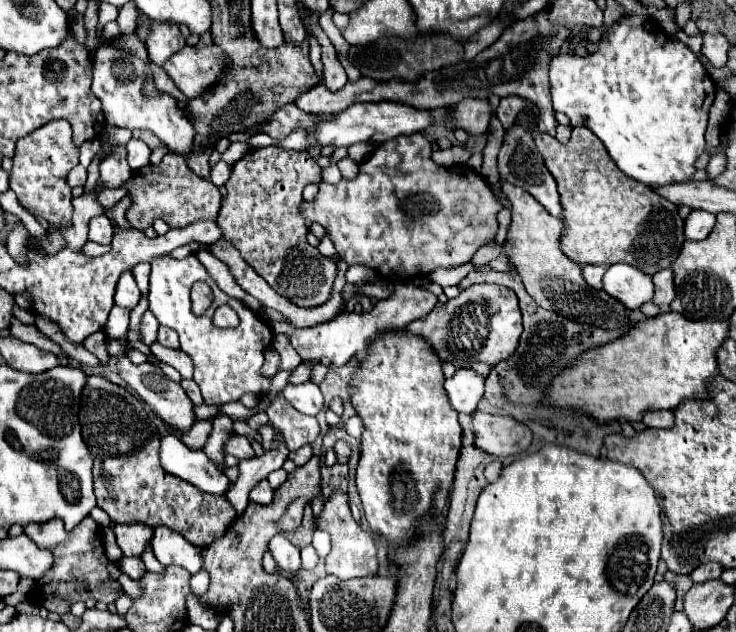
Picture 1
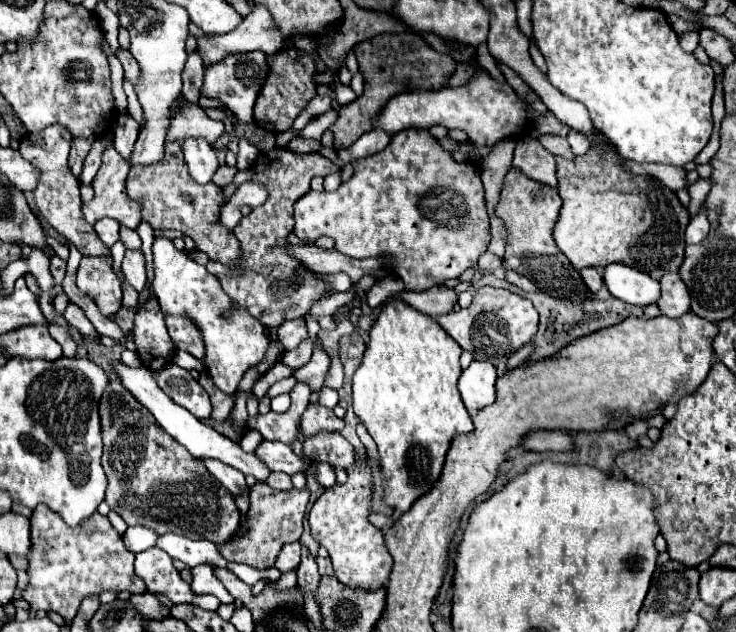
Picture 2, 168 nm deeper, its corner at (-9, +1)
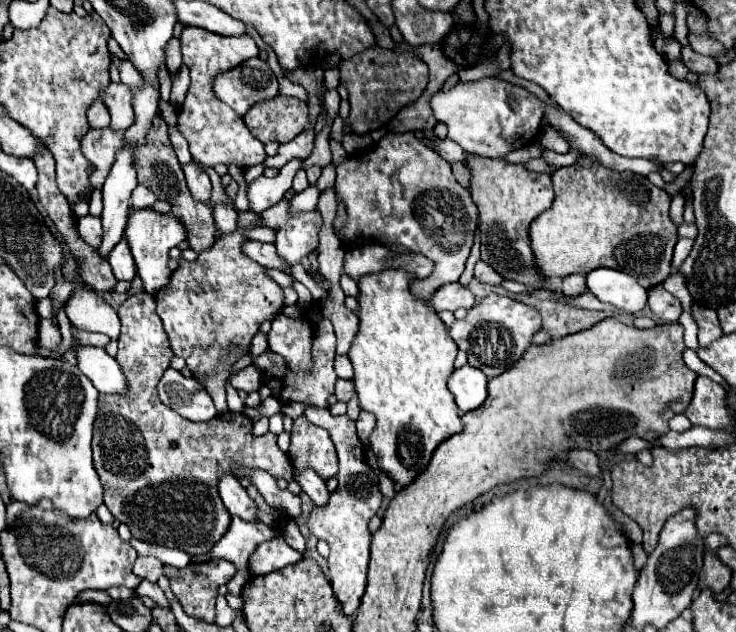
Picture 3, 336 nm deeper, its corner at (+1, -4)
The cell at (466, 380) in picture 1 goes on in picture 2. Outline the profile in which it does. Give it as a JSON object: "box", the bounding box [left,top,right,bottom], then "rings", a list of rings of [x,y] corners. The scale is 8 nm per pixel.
{"box":[458,362,496,414],"rings":[[[472,362],[458,380],[458,390],[462,394],[464,406],[470,414],[476,414],[484,406],[496,400],[496,368],[490,362]]]}

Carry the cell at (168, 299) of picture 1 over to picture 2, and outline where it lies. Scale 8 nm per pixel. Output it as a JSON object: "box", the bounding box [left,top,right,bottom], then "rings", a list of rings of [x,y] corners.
{"box":[152,238,270,394],"rings":[[[156,238],[152,252],[154,252],[152,292],[158,298],[162,312],[166,316],[188,318],[198,326],[206,348],[204,366],[208,374],[224,394],[234,394],[244,372],[264,360],[264,354],[270,344],[266,328],[258,320],[254,320],[248,310],[238,308],[238,304],[230,300],[230,296],[222,290],[220,280],[214,274],[210,274],[206,266],[188,258],[186,252],[176,250],[172,240]]]}

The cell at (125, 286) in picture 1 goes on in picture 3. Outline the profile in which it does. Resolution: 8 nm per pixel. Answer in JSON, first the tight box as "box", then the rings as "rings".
{"box":[108,239,136,281],"rings":[[[120,239],[120,243],[110,251],[108,263],[112,265],[112,271],[118,281],[132,281],[136,275],[136,265],[130,253],[130,247],[126,239]]]}

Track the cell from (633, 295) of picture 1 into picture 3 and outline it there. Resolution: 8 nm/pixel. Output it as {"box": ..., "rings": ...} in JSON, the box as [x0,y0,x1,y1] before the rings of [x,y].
{"box":[586,267,646,313],"rings":[[[600,267],[586,275],[588,289],[604,303],[610,303],[628,313],[640,313],[646,307],[646,289],[636,281],[636,277]]]}

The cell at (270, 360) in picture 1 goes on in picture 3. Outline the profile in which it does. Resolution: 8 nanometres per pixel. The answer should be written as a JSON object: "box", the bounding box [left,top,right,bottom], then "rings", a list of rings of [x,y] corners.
{"box":[250,331,268,357],"rings":[[[258,331],[256,335],[254,335],[254,339],[252,339],[252,345],[250,345],[250,353],[252,353],[252,357],[256,357],[256,355],[260,355],[260,351],[264,351],[264,349],[268,349],[268,343],[266,343],[266,333],[262,333],[262,331]]]}

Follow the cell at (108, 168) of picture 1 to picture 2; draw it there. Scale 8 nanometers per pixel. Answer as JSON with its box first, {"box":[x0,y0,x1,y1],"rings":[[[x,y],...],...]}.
{"box":[114,114,138,162],"rings":[[[118,114],[114,120],[114,148],[118,154],[130,162],[130,152],[134,152],[134,142],[138,138],[138,122],[130,114]]]}

